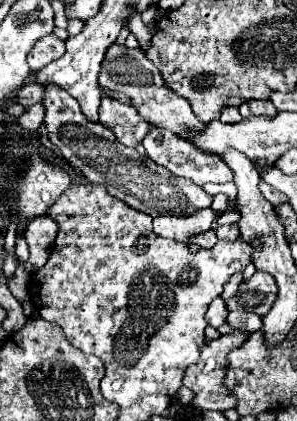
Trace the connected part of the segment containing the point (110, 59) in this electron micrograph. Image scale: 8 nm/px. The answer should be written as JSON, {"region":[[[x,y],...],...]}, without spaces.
{"region":[[[113,44],[109,48],[109,52],[105,54],[105,60],[101,64],[101,76],[99,76],[99,84],[113,90],[113,92],[123,92],[133,100],[133,106],[137,108],[139,116],[149,120],[153,126],[171,130],[173,134],[181,136],[183,140],[191,142],[195,146],[191,138],[191,132],[203,132],[207,124],[203,124],[201,120],[197,120],[197,116],[193,116],[193,110],[189,108],[189,102],[181,96],[177,96],[171,88],[167,88],[161,72],[155,68],[155,64],[139,50],[129,50],[125,46],[117,46]]]}

